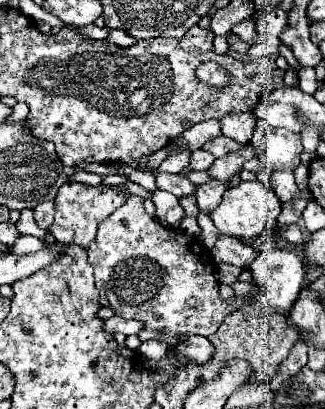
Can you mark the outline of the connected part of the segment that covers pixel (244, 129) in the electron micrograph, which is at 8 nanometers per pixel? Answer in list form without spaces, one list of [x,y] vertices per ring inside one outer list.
[[[231,113],[223,117],[221,121],[221,133],[233,141],[249,143],[257,125],[257,119],[253,113]]]

